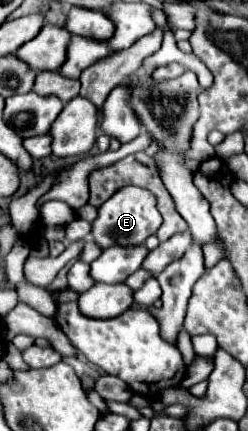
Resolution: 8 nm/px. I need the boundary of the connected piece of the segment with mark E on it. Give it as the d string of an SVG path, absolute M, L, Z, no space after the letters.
M123 187L97 209L97 219L91 225L91 235L101 249L113 245L133 247L143 245L143 241L149 235L155 235L159 225L161 225L161 213L155 207L155 197L141 187Z

